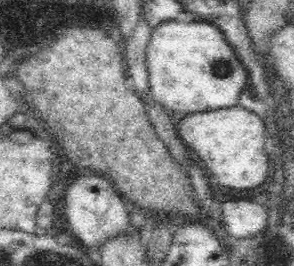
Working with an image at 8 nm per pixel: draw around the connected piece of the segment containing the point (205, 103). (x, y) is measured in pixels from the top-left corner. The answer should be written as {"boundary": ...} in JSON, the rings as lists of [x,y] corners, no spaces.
{"boundary":[[[164,20],[162,24],[154,26],[152,40],[148,46],[148,56],[146,56],[146,66],[148,66],[150,92],[154,94],[156,102],[162,104],[168,112],[194,114],[194,112],[214,112],[218,108],[234,108],[238,106],[240,94],[248,88],[248,80],[250,80],[244,64],[240,62],[240,56],[232,48],[222,28],[206,20],[194,20],[194,22]]]}

